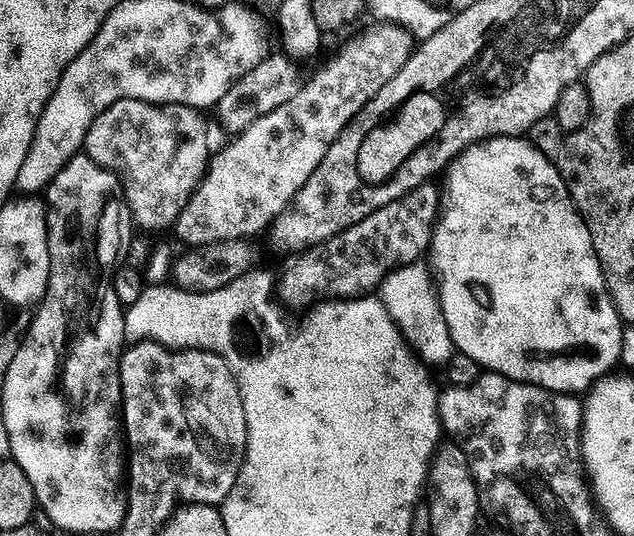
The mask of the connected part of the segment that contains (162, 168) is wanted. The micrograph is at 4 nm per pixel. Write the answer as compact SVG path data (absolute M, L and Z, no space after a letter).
M122 98L109 108L105 108L89 124L89 132L83 141L86 157L119 175L119 181L123 183L123 199L131 209L136 227L144 226L147 230L159 230L162 226L170 227L207 170L207 126L199 114L202 113L196 107L185 104L160 104L136 98Z

